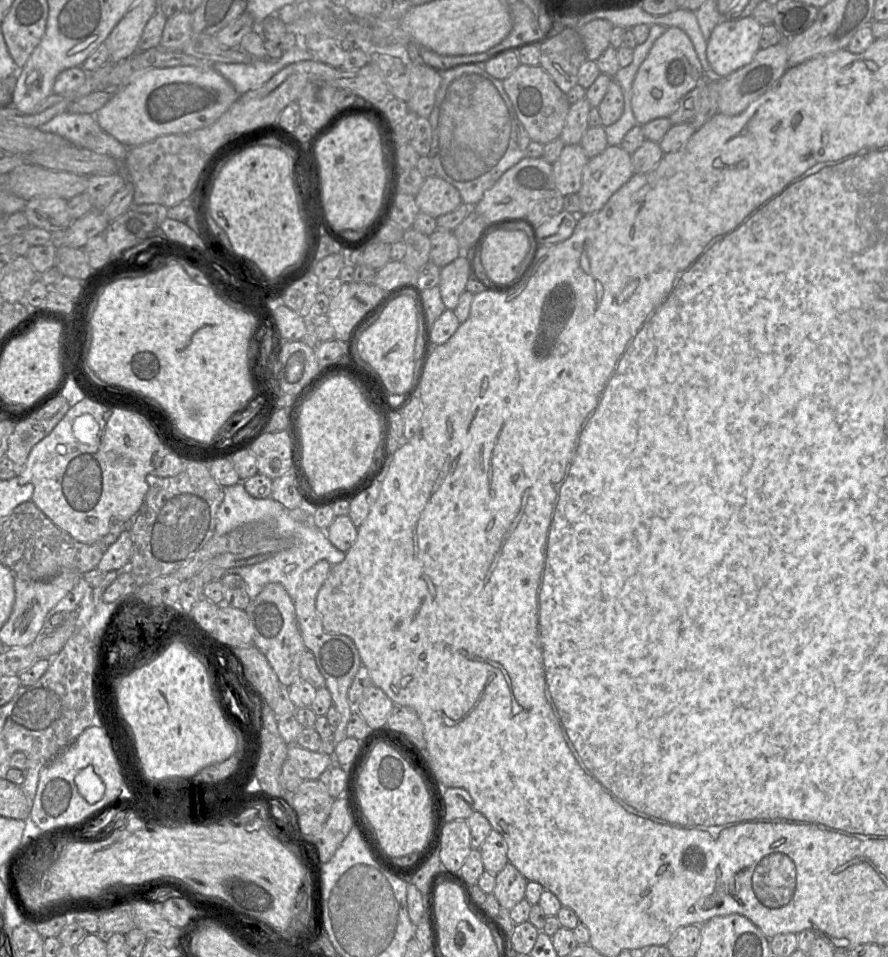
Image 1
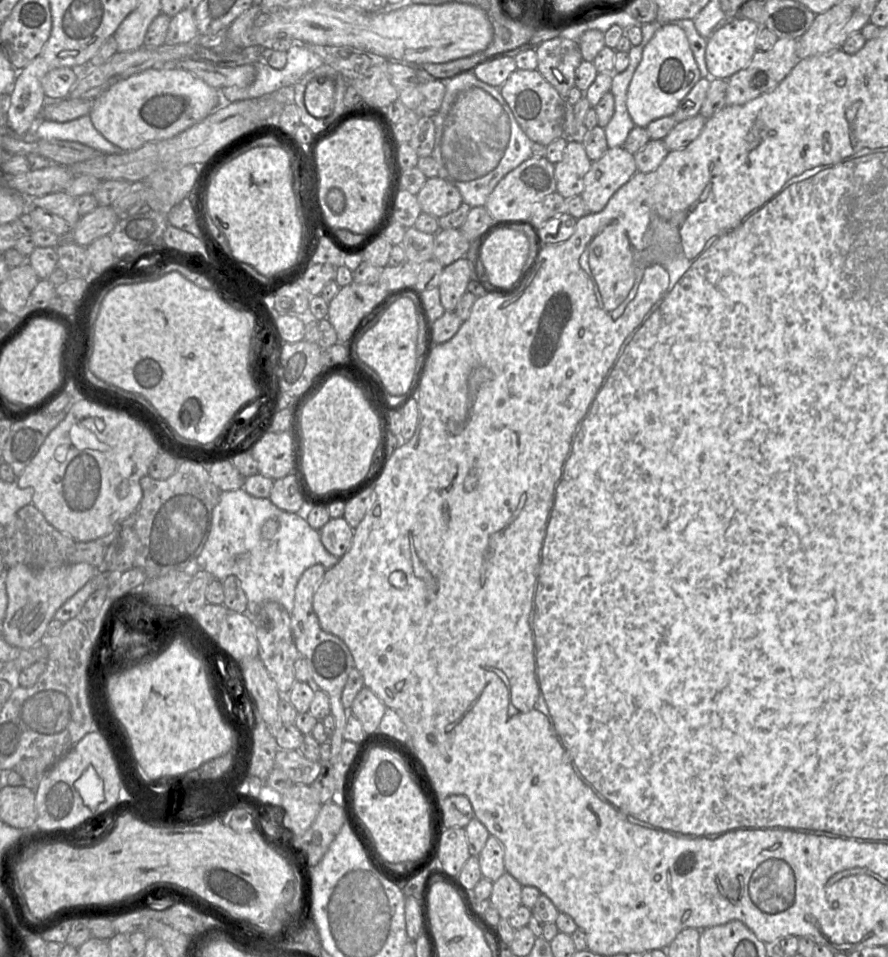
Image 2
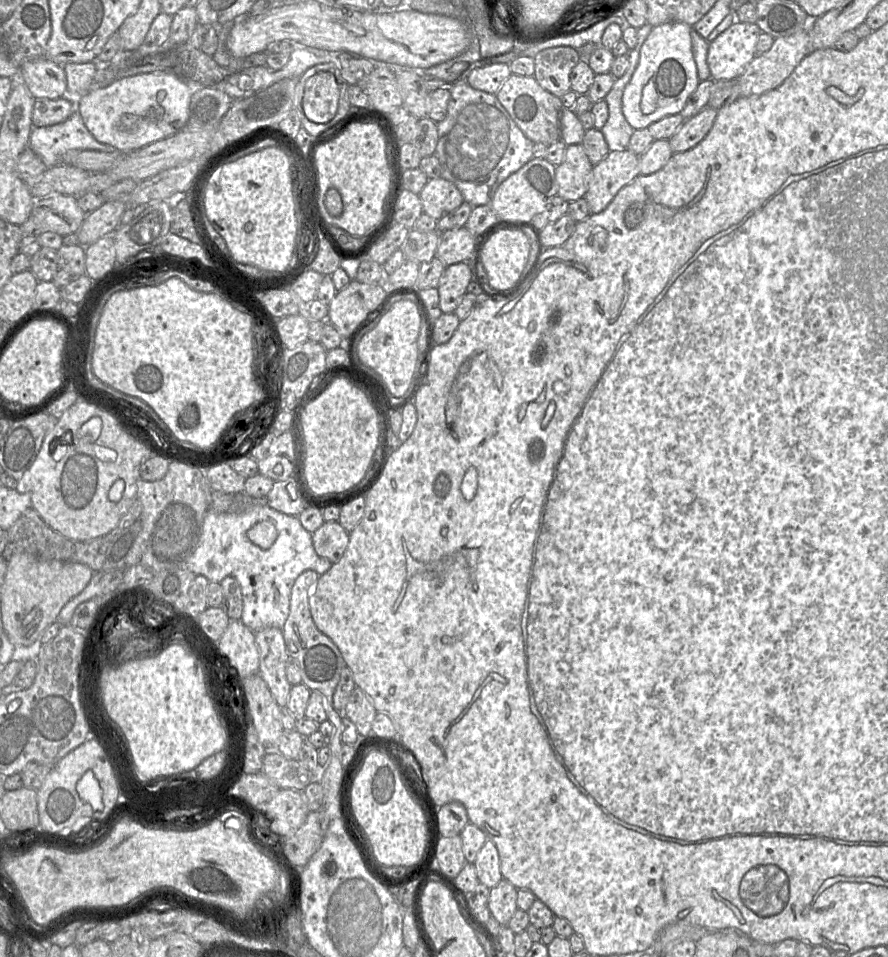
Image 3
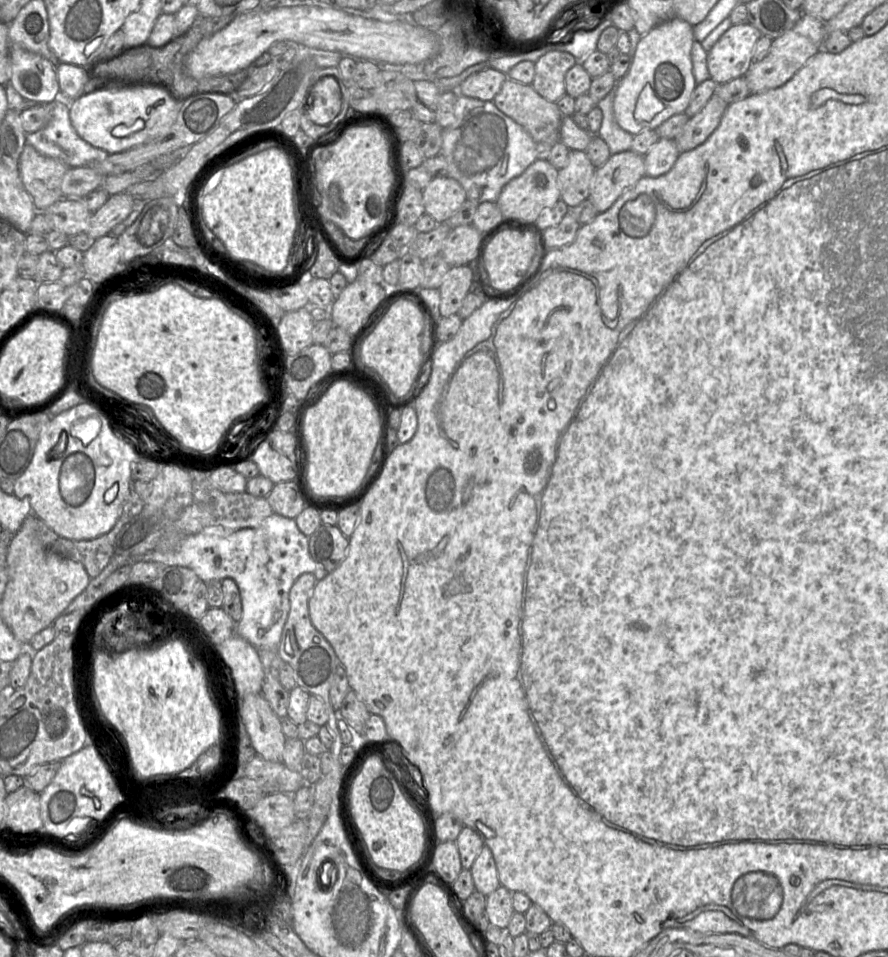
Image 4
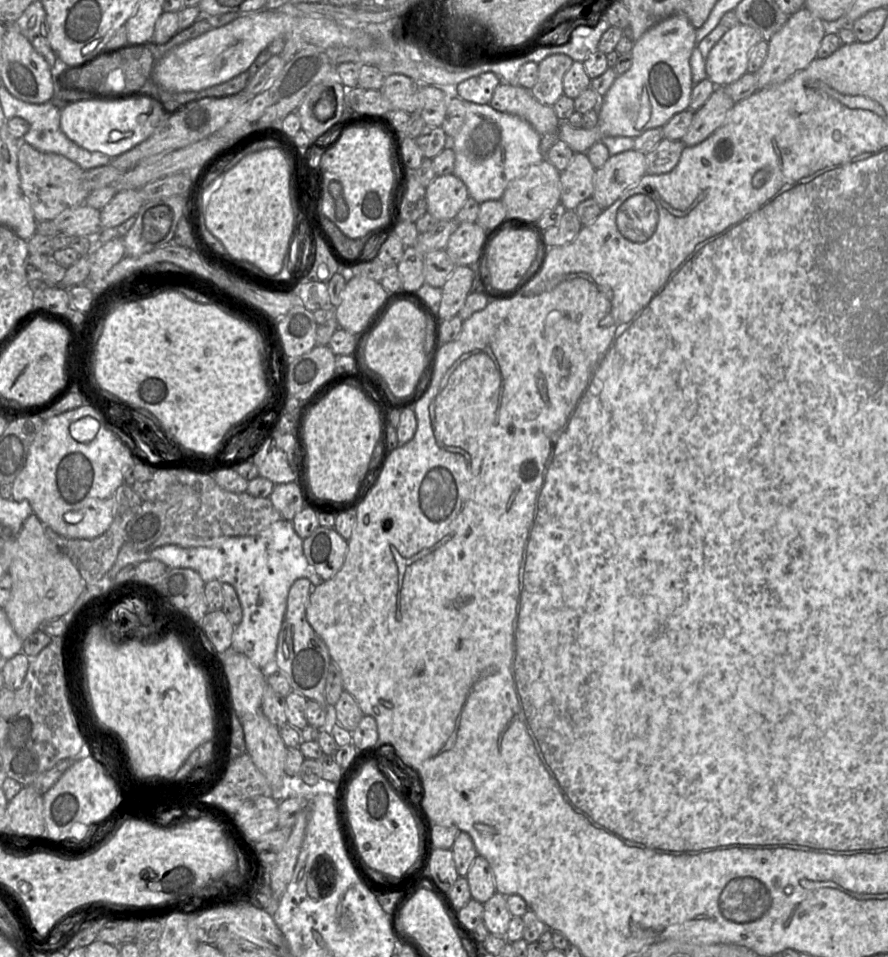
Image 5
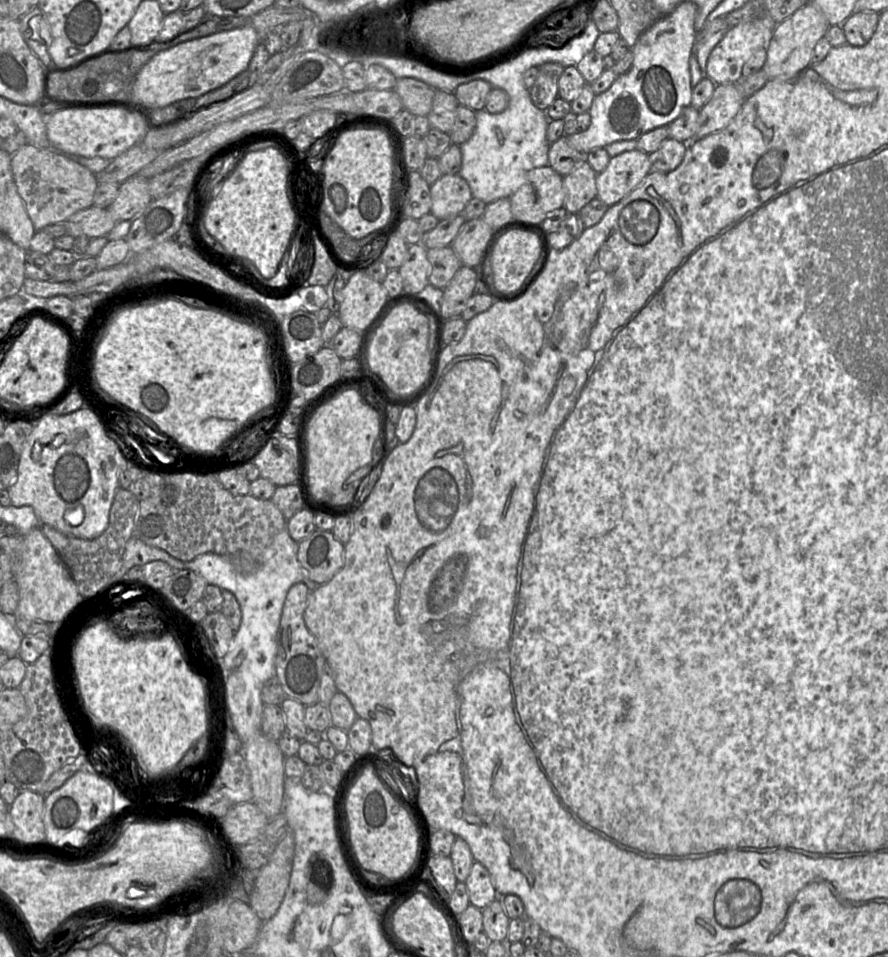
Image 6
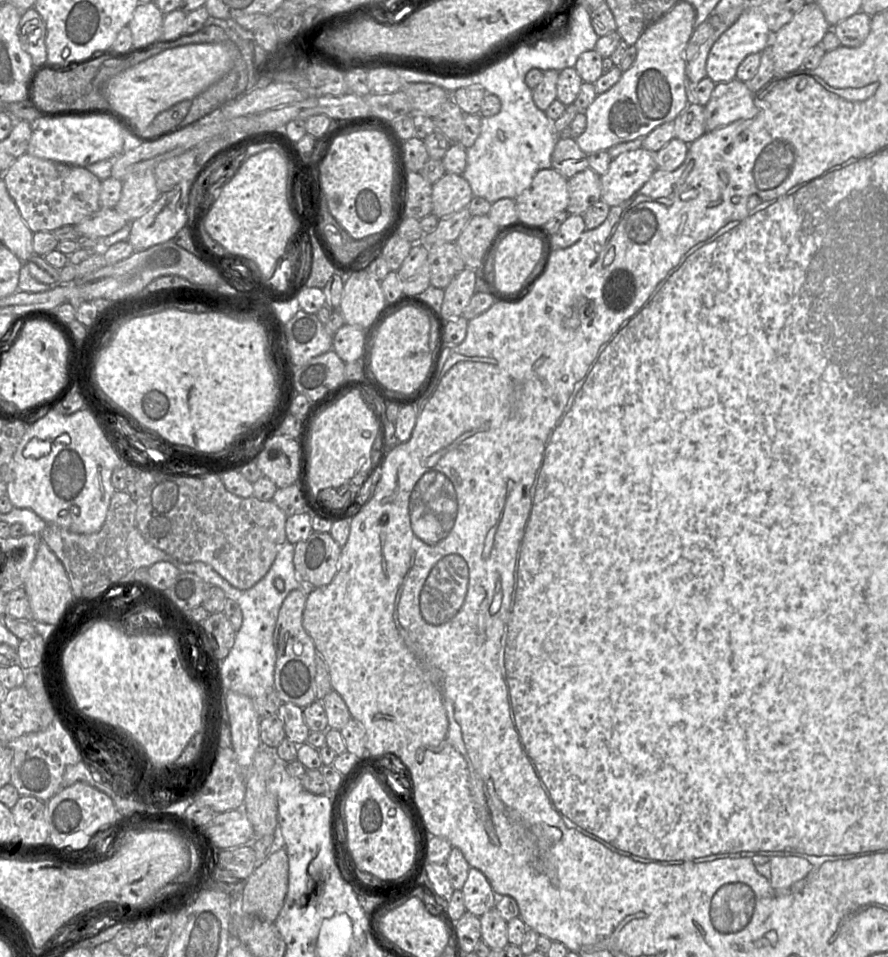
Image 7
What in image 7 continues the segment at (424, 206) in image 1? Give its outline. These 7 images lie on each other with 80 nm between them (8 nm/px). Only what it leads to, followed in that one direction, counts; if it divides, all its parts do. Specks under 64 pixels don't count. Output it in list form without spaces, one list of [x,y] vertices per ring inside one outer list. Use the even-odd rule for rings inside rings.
[[[445,173],[432,184],[432,214],[438,219],[467,208],[473,198],[469,183],[462,175]]]

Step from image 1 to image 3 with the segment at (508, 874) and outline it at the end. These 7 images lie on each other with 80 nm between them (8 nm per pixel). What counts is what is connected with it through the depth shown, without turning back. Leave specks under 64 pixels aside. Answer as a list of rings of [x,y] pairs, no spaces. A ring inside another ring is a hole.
[[[504,878],[490,890],[487,907],[501,926],[508,926],[518,910],[517,895],[518,889]]]

